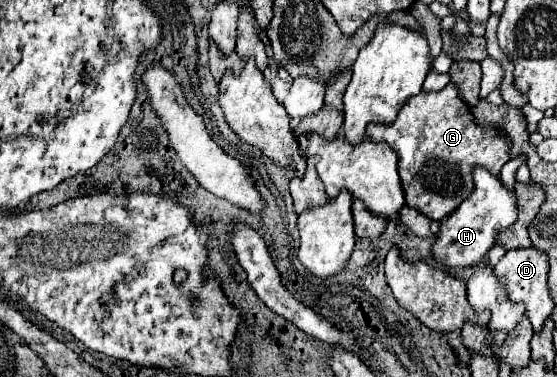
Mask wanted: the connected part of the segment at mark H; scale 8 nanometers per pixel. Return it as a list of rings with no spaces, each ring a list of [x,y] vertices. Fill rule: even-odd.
[[[475,168],[473,180],[473,194],[455,210],[455,214],[447,216],[441,222],[441,230],[433,246],[433,256],[447,268],[465,268],[479,264],[495,244],[495,236],[503,228],[509,228],[517,216],[515,194],[509,192],[497,176],[491,176],[485,168]]]

